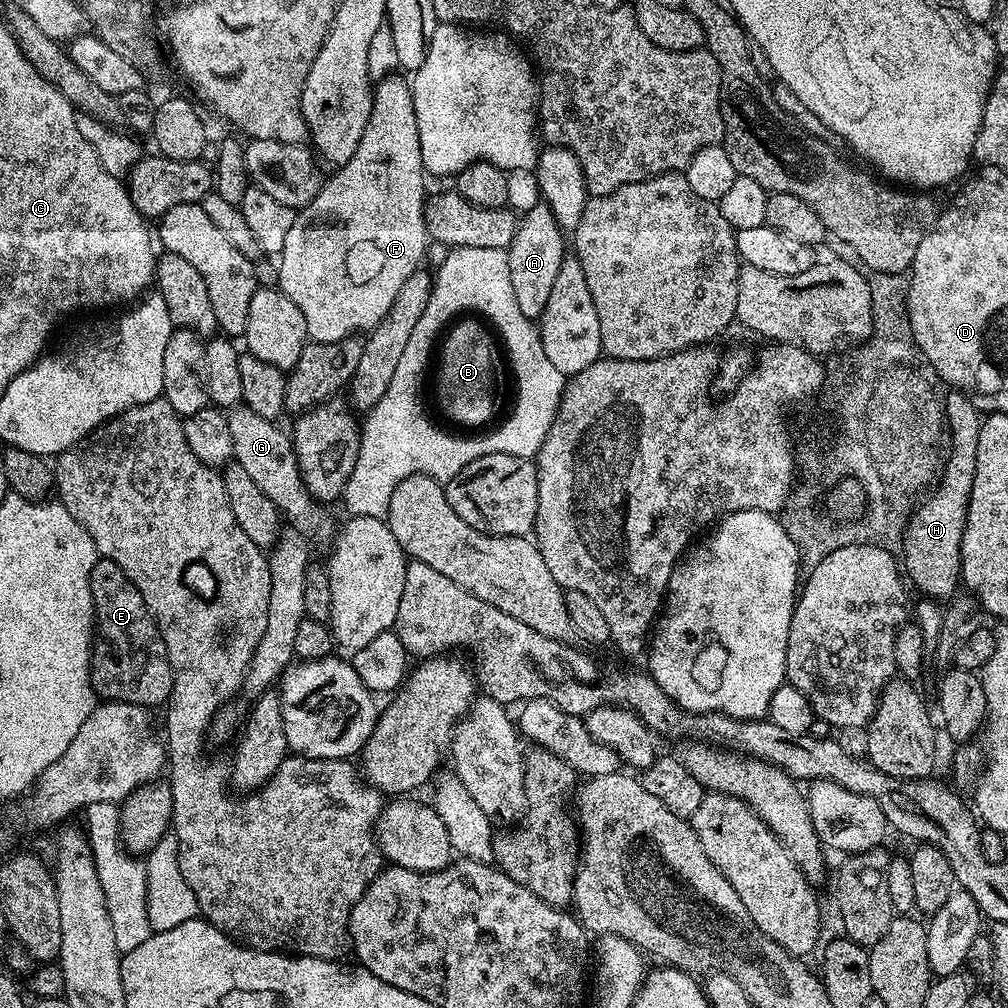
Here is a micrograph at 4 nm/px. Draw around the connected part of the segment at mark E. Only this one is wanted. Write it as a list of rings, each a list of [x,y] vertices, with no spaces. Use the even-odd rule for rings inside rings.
[[[100,558],[97,559],[94,570],[90,570],[90,594],[92,595],[92,614],[94,617],[94,639],[92,641],[92,691],[96,693],[101,701],[117,700],[127,704],[143,704],[145,708],[155,709],[155,704],[167,705],[168,696],[172,693],[172,667],[168,661],[166,642],[160,637],[160,631],[156,625],[155,618],[150,614],[146,602],[142,602],[142,594],[138,594],[138,586],[126,578],[126,574],[114,562]]]

